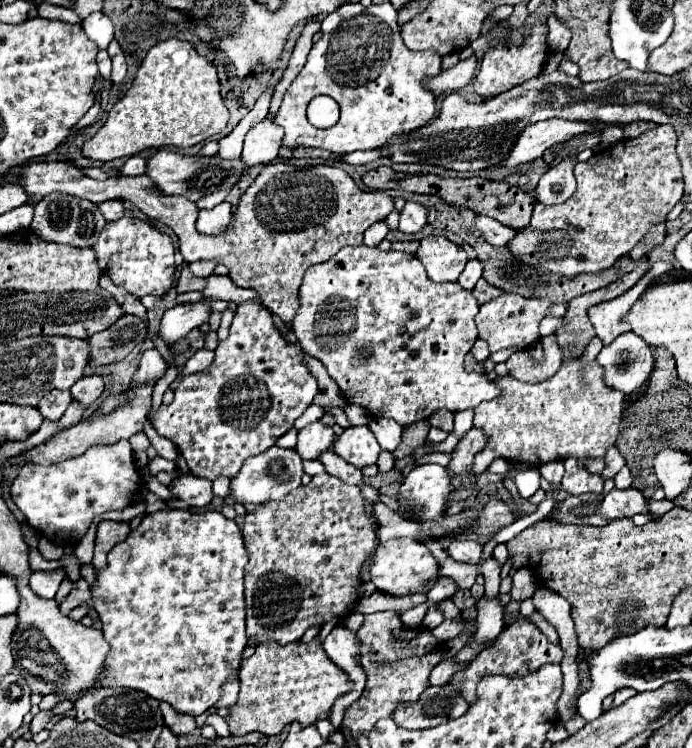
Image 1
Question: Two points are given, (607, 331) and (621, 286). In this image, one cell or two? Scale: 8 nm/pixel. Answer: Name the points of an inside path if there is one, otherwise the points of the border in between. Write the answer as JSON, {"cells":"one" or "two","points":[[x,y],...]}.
{"cells":"two","points":[[596,336],[594,326],[589,320],[588,310],[598,303],[610,301],[610,299],[623,295],[643,277]]}

